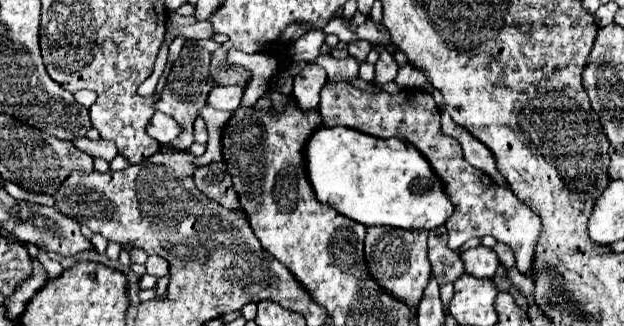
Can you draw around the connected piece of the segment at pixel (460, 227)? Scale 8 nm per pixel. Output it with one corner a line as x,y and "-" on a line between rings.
325,84
325,88
321,90
319,112
325,126
345,126
363,134
371,134
375,138
399,136
403,140
409,140
445,182
445,188
455,204
453,216
445,222
449,232
449,248
459,250
459,246
469,238
481,238
489,234
497,238
497,242
511,246
519,272
531,274
533,252
537,248
537,236
541,234
539,216
531,212
517,196
513,196
513,192
509,192
507,188
499,188
485,172
465,162
461,144
441,132
441,112
433,96
427,96
427,92
423,90
419,90
419,96
407,96
407,92
403,94
407,102
399,104
399,94
371,94
353,88
351,84

